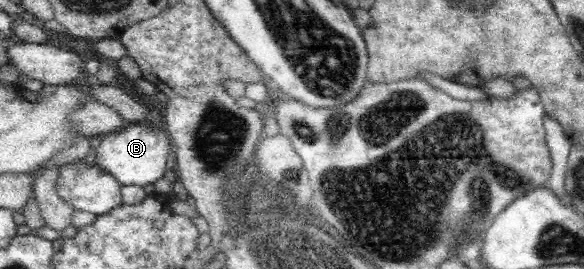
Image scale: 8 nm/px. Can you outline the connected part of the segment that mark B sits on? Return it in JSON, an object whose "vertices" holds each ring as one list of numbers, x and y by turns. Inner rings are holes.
{"vertices":[[150,122,131,123,122,130,102,136,97,148,97,165,106,173,110,173,122,187,128,185,143,187,164,176,171,140,163,131,154,130,150,126]]}

